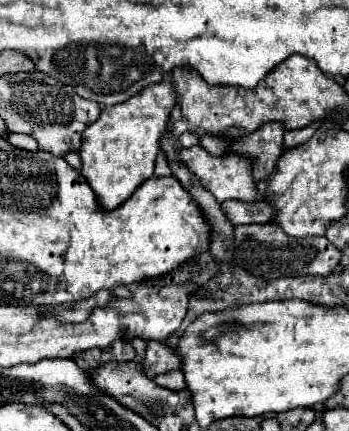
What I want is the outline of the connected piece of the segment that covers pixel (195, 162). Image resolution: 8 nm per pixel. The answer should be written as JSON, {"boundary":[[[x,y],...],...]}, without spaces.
{"boundary":[[[195,145],[191,149],[181,149],[179,151],[179,159],[181,163],[191,171],[191,175],[203,183],[203,187],[207,191],[211,191],[215,195],[215,199],[219,203],[227,201],[227,199],[239,199],[239,201],[257,201],[261,195],[257,195],[257,187],[255,187],[255,181],[253,181],[253,175],[249,175],[251,167],[249,167],[249,161],[239,157],[239,155],[221,155],[221,157],[213,157],[209,155],[201,145]]]}

